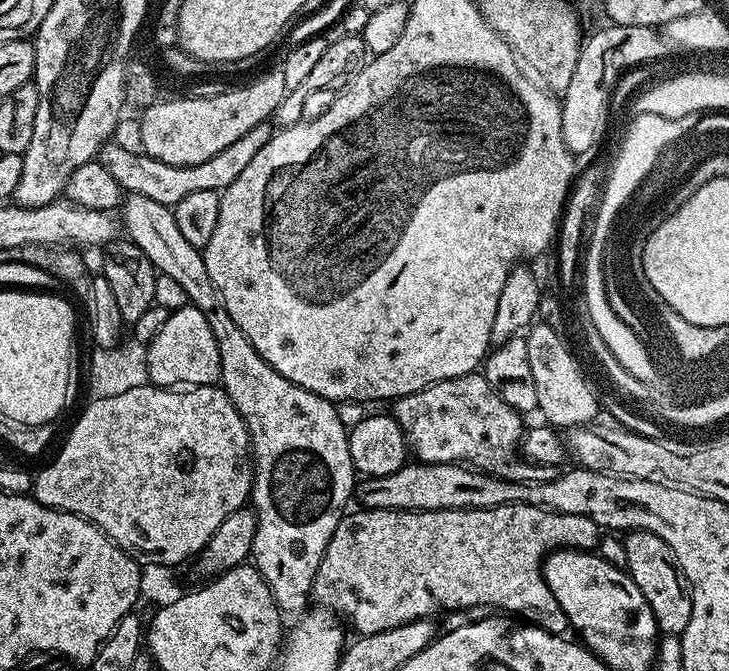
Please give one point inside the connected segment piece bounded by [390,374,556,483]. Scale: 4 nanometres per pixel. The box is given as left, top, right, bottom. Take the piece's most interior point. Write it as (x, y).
(462, 420)

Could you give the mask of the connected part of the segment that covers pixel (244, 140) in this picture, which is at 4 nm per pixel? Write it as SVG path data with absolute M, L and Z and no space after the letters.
M271 123L259 124L254 126L254 130L246 130L246 134L242 134L238 142L226 146L226 150L218 150L214 158L206 158L206 162L198 162L194 166L167 164L143 151L122 150L122 146L115 142L102 145L98 159L106 170L110 170L110 174L114 174L125 193L142 194L142 198L151 198L153 202L162 202L162 206L173 209L178 202L182 202L182 198L198 190L223 192L230 186L230 182L234 182L234 178L238 178L238 174L242 174L242 170L246 170L254 154L258 154L258 150L262 150L262 146L266 146L266 142L270 142L273 135L274 128Z

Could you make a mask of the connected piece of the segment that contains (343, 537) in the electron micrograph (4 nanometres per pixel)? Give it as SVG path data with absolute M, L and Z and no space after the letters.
M533 504L447 508L433 512L399 508L364 508L359 511L349 511L338 522L316 571L310 596L347 621L350 628L352 623L353 633L361 636L394 630L394 626L436 618L470 606L490 606L499 611L501 608L504 611L501 613L511 614L547 632L567 633L570 625L566 614L544 581L544 560L561 548L599 549L602 535L602 529L582 514L552 512Z

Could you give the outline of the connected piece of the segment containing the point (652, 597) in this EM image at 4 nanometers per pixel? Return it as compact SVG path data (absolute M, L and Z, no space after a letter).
M630 532L623 537L626 546L627 573L632 581L642 590L650 610L656 616L656 626L661 633L664 632L672 638L678 638L686 630L690 622L692 609L692 589L688 580L682 574L670 546L658 538L658 534L649 532Z

